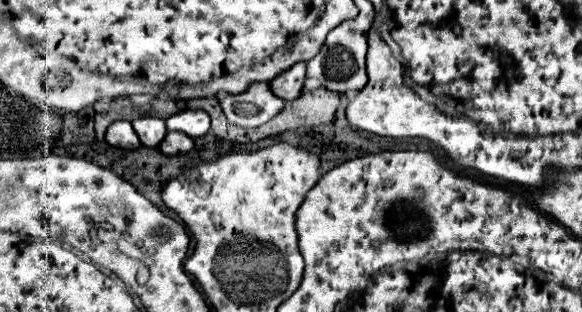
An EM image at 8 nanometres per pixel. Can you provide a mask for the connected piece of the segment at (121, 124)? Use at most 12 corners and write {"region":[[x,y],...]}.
{"region":[[118,120],[108,128],[106,142],[136,150],[142,146],[132,124]]}

